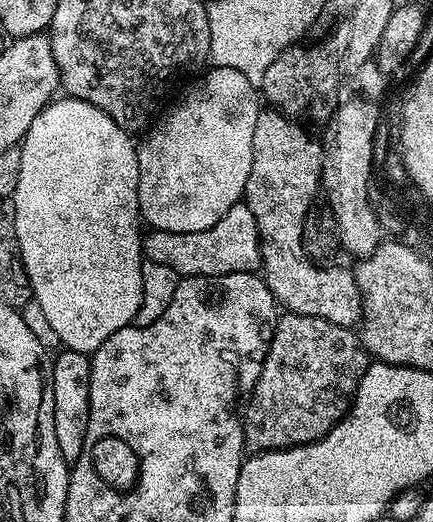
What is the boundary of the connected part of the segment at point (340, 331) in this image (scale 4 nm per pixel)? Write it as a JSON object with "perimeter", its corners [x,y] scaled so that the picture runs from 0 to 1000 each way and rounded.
{"perimeter":[[[679,598],[651,603],[651,607],[651,613],[647,607],[637,615],[635,626],[619,646],[607,709],[594,716],[589,739],[573,753],[575,768],[570,768],[573,759],[564,768],[564,774],[568,774],[566,782],[561,780],[561,851],[568,860],[584,858],[575,862],[582,862],[587,868],[633,866],[647,858],[686,858],[695,851],[716,851],[730,843],[744,843],[794,801],[797,791],[806,787],[806,778],[815,772],[815,757],[824,753],[824,741],[848,703],[848,676],[834,665],[827,638],[815,628],[785,628],[781,621],[767,621],[746,609],[702,605],[700,602],[681,602]]]}

